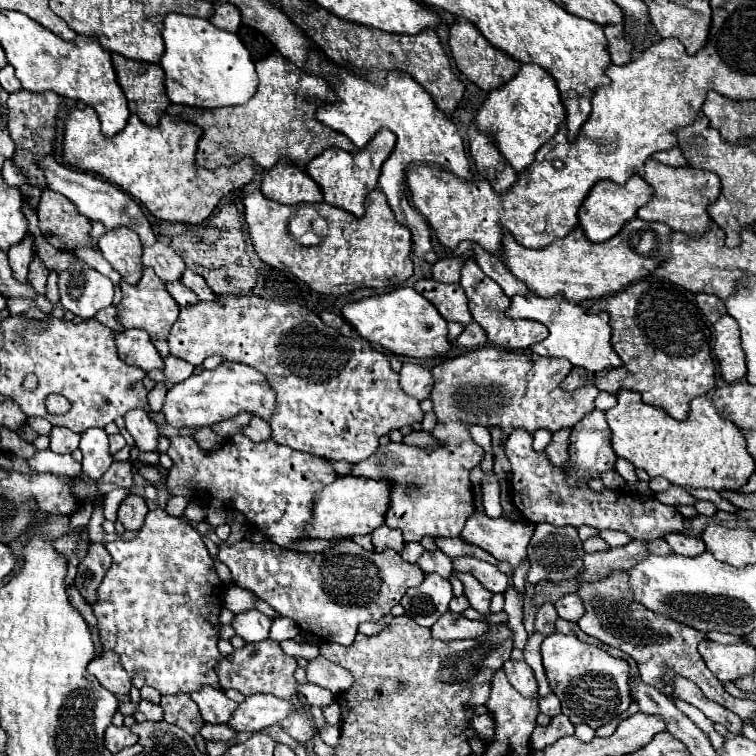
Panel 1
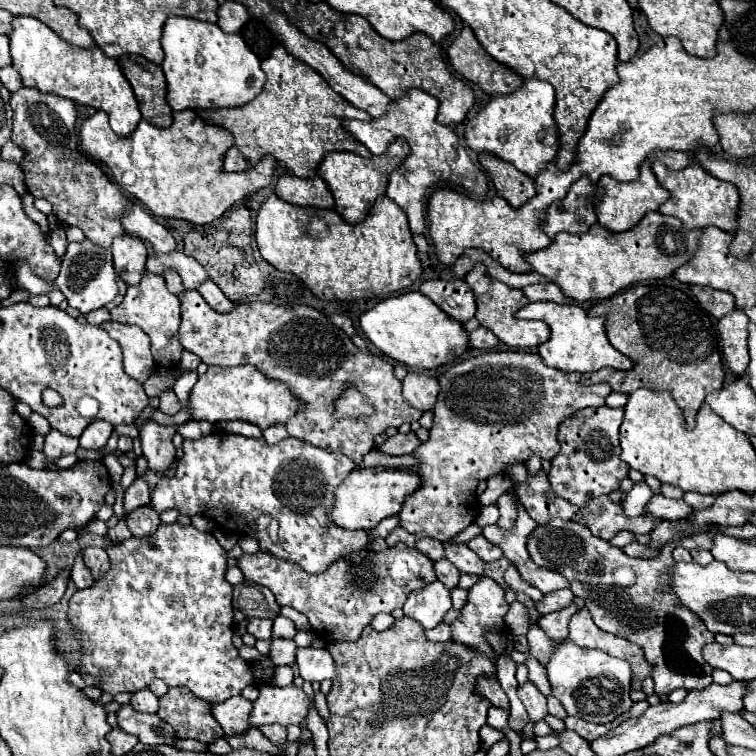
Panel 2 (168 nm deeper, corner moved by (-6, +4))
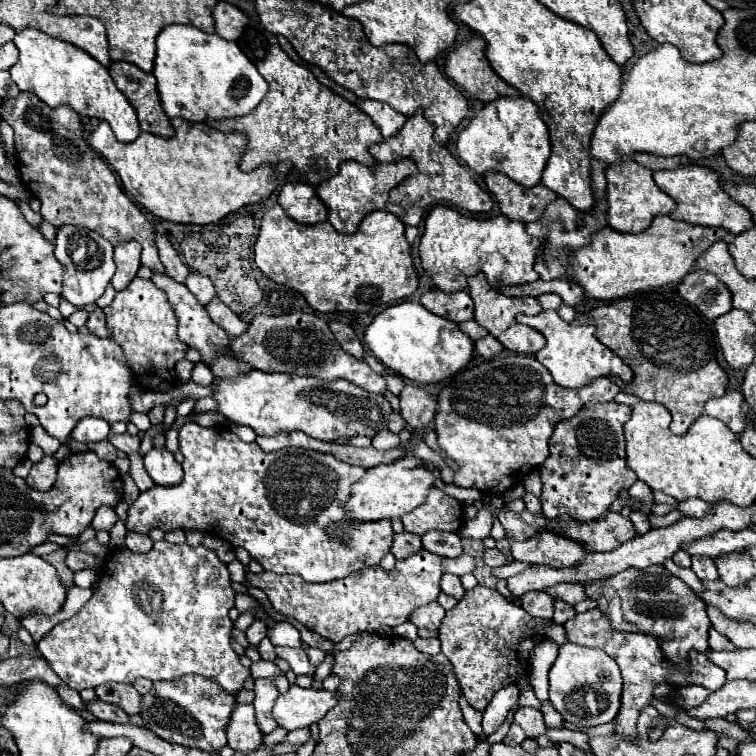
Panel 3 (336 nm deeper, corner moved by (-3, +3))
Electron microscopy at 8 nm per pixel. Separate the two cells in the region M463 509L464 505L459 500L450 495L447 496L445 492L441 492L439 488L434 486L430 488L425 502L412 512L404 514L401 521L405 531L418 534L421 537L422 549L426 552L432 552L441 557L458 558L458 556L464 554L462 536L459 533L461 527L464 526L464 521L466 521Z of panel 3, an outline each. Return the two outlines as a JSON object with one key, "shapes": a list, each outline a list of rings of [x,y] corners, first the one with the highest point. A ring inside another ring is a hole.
{"shapes":[[[[434,486],[430,488],[425,502],[412,512],[404,514],[401,521],[405,531],[418,534],[419,537],[432,530],[459,533],[466,521],[463,509],[464,505],[459,500],[447,496]]],[[[432,530],[421,537],[422,549],[441,557],[458,558],[464,554],[460,533]]]]}

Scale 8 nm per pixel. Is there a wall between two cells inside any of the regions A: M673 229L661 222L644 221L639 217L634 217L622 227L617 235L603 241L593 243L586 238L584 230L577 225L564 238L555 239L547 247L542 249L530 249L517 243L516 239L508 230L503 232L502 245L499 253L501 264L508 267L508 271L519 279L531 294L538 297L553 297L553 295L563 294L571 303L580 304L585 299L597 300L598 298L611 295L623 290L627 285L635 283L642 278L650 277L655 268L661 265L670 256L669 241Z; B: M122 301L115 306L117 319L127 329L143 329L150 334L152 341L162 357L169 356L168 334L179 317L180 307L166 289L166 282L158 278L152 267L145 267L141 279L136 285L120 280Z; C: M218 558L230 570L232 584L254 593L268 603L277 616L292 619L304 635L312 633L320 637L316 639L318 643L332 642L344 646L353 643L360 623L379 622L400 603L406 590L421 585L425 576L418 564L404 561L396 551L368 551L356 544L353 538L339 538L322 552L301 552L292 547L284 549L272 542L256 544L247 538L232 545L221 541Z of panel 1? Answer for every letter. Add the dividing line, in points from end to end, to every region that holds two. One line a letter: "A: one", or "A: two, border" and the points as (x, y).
A: one
B: one
C: one

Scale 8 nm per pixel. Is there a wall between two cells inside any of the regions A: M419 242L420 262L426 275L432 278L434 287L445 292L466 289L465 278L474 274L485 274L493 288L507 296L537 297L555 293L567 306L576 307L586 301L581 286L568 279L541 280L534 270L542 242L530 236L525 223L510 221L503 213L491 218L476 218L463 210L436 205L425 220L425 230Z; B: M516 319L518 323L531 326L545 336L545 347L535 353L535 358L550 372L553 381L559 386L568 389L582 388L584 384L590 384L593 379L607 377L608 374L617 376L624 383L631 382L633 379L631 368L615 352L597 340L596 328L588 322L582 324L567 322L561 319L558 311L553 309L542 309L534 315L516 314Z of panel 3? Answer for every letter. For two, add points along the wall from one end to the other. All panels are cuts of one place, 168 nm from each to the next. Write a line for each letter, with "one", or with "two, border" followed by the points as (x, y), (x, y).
A: two, border (539, 279), (511, 285), (501, 284), (498, 288)
B: one

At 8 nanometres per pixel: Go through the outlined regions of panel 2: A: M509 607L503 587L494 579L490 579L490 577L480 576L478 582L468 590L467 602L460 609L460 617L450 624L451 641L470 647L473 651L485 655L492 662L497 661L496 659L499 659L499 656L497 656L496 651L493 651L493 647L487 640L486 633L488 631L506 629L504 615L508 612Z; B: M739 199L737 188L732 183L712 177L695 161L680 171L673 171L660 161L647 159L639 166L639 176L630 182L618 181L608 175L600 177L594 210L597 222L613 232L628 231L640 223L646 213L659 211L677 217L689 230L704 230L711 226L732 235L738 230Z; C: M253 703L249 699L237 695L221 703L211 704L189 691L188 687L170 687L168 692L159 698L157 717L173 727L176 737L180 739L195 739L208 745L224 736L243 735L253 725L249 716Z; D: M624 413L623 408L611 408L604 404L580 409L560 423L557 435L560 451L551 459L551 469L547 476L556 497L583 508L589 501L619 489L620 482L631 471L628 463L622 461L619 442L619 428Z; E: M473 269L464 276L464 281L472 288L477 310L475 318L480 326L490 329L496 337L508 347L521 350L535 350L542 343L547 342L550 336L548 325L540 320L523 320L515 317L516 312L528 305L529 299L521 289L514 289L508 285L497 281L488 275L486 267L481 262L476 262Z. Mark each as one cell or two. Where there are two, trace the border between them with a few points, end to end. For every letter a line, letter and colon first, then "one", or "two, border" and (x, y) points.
A: one
B: two, border (651, 161), (651, 171), (657, 181), (668, 192), (668, 197), (661, 204), (659, 210)
C: two, border (212, 704), (211, 714), (225, 735)
D: one
E: one

